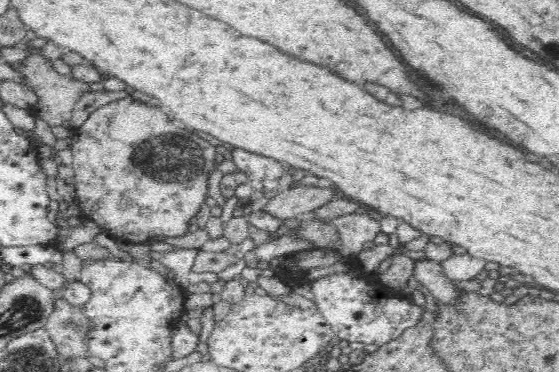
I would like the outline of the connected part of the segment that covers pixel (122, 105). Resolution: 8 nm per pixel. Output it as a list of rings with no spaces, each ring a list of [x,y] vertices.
[[[127,96],[101,103],[83,119],[83,123],[72,127],[69,136],[73,159],[70,166],[75,172],[74,206],[82,216],[98,224],[110,237],[133,242],[185,236],[208,192],[206,178],[214,169],[216,152],[215,146],[179,125],[181,123],[169,120],[168,112],[162,106]]]

